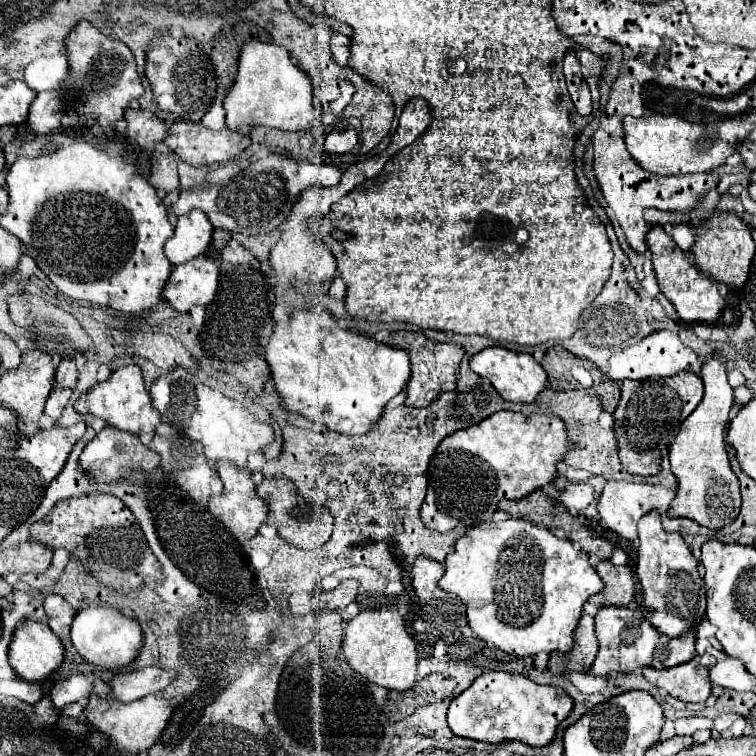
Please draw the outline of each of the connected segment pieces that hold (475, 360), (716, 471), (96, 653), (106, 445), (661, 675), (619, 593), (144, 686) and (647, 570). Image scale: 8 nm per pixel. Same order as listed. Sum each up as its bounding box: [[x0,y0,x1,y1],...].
[[469,347,547,403],[669,351,741,529],[71,605,143,671],[81,427,159,481],[645,655,715,703],[595,559,635,605],[111,665,179,703],[635,511,705,637]]

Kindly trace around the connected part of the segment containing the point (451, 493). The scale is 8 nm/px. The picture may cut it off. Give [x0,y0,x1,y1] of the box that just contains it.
[421,411,569,533]

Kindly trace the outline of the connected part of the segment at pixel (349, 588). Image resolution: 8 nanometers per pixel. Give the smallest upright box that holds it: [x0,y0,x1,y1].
[327,581,357,609]

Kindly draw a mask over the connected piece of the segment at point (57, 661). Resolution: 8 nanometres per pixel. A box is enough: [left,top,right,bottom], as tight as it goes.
[9,621,63,681]

